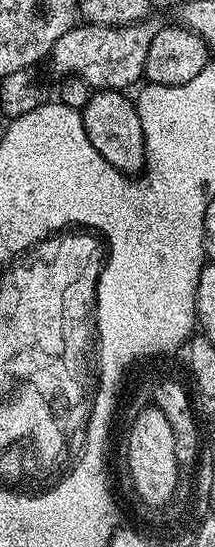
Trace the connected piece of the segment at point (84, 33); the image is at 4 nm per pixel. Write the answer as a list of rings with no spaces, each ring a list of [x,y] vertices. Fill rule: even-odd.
[[[78,23],[71,31],[67,31],[67,35],[63,35],[63,39],[53,44],[53,52],[47,58],[47,65],[58,73],[58,78],[64,79],[70,75],[81,78],[93,91],[99,89],[129,91],[133,84],[136,86],[145,76],[147,47],[151,47],[154,35],[154,30],[148,29],[147,26],[145,23],[135,25]]]

